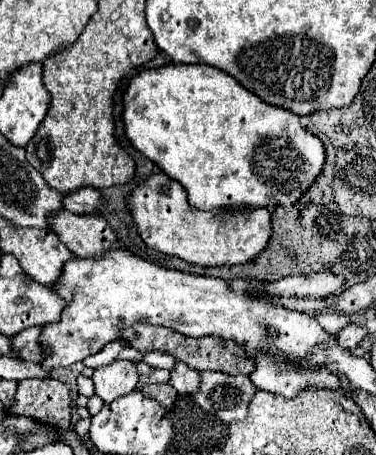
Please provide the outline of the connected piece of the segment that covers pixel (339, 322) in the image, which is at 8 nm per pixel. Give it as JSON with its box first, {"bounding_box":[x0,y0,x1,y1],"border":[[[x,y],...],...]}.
{"bounding_box":[314,313,350,333],"border":[[[326,313],[326,315],[314,315],[314,319],[318,321],[318,325],[326,331],[326,333],[334,333],[336,329],[342,329],[350,323],[350,319],[344,313]]]}

